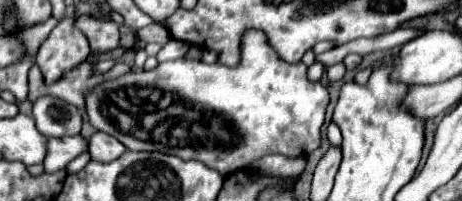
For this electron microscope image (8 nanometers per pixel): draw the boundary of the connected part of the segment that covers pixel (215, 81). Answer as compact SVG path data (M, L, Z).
M259 30L243 36L243 62L235 68L177 58L149 72L103 80L85 96L85 110L95 130L115 136L129 150L157 150L183 160L199 160L221 176L267 154L291 158L311 154L321 142L327 104L327 90L307 80L307 66L283 62Z

